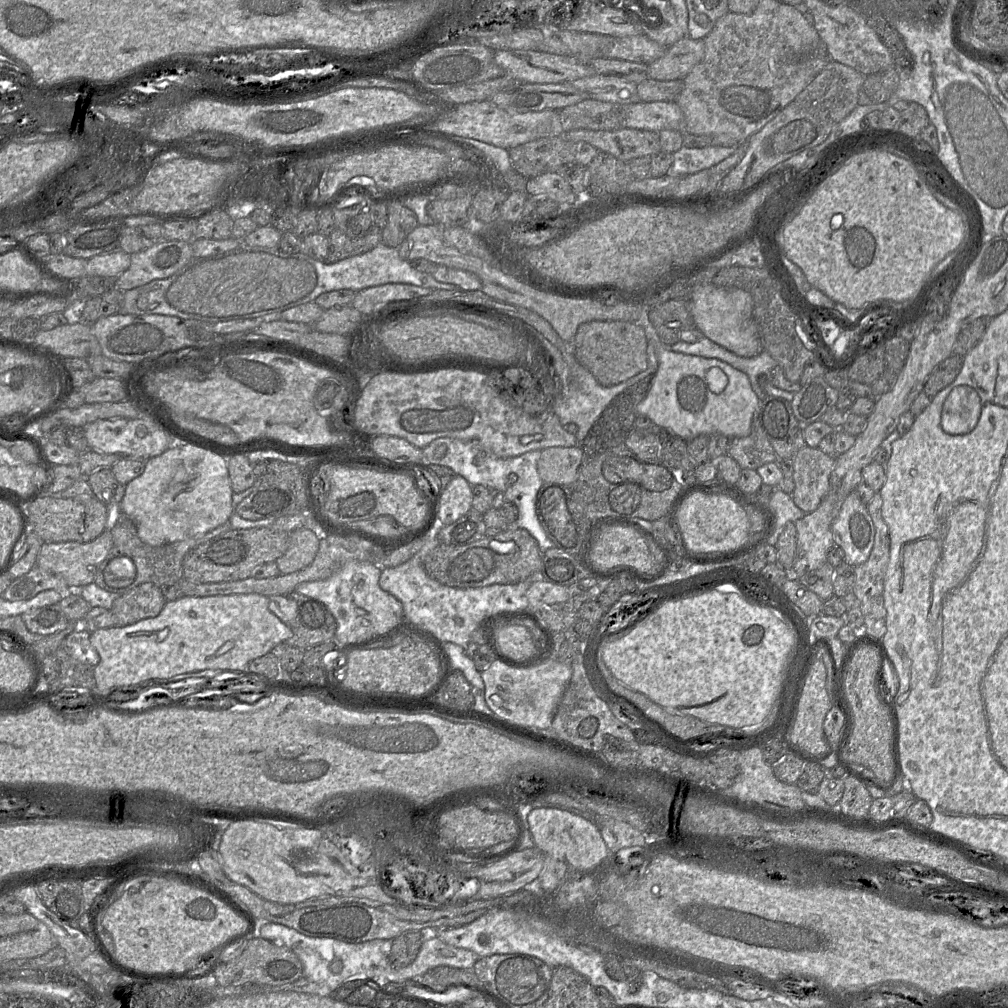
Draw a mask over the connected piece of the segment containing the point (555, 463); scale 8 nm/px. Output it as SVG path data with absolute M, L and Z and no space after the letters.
M578 445L549 447L541 451L537 469L544 483L569 484L579 479L583 461L584 452Z

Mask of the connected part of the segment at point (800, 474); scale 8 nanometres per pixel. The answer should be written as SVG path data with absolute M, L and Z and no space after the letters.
M805 445L793 457L794 490L791 497L798 508L805 513L817 509L829 490L830 475L834 468L836 455L827 455L818 447Z

